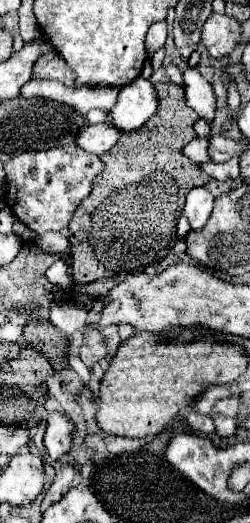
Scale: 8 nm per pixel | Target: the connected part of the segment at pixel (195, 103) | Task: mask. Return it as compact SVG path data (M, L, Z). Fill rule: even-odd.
M194 67L184 69L182 79L184 79L186 105L192 107L200 117L204 117L212 127L214 113L216 113L216 97L214 97L212 85Z

